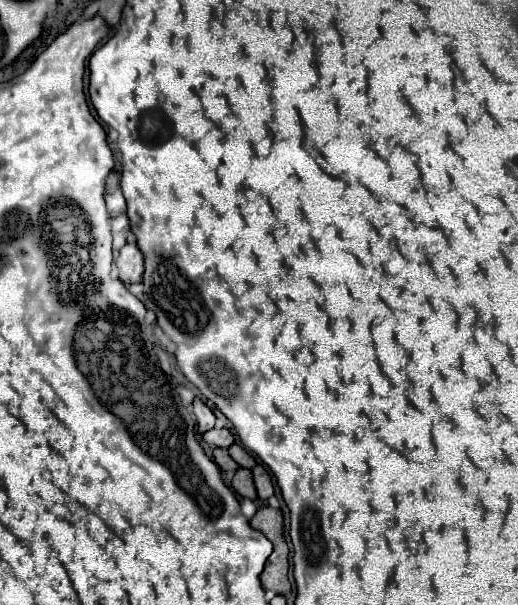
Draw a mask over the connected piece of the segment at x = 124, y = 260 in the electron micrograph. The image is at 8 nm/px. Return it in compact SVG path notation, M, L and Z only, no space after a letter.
M124 244L120 248L116 266L118 266L120 280L124 284L140 282L142 280L142 272L144 272L144 258L142 258L142 252L138 250L138 246L136 244Z

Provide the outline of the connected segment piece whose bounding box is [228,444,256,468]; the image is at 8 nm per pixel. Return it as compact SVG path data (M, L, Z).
M232 444L230 448L228 448L228 452L230 452L230 456L240 464L240 466L244 466L244 468L254 468L256 466L256 460L250 456L250 452L248 450L244 450L240 444Z

